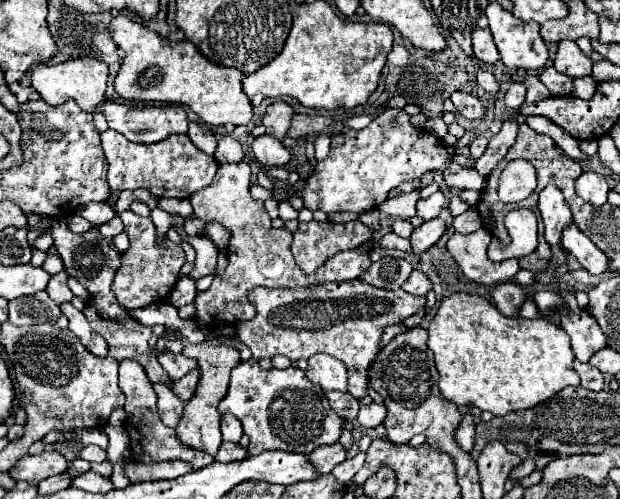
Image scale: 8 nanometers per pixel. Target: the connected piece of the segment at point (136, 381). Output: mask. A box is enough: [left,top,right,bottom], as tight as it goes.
[120,361,214,469]

